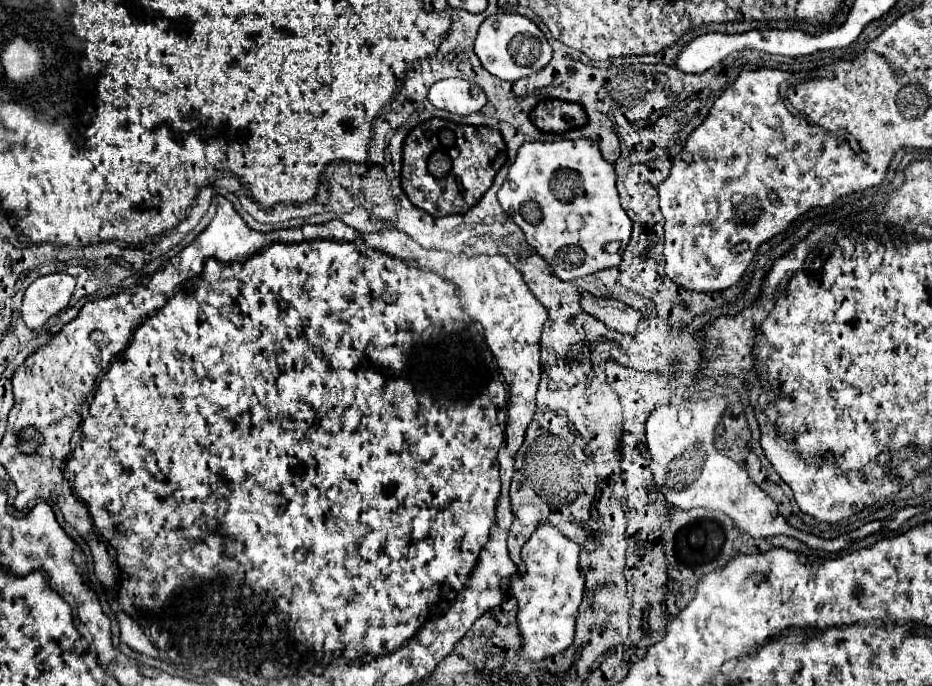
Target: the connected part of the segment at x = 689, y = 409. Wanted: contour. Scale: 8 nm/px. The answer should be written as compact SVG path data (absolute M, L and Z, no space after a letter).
M720 396L720 398L710 398L710 400L684 400L680 404L664 404L654 408L648 418L646 418L646 442L648 442L648 450L652 454L652 474L654 474L654 482L658 484L658 488L662 490L662 494L666 496L666 500L682 510L690 510L690 508L714 508L714 510L722 510L726 514L730 514L730 518L734 520L734 524L740 526L740 530L748 532L754 538L766 538L766 536L778 536L778 534L786 534L803 542L812 549L818 549L830 553L838 553L838 550L844 551L848 546L846 536L840 538L825 540L813 534L792 528L784 516L778 514L776 502L762 492L748 476L748 472L744 470L744 466L740 466L738 462L734 462L732 458L728 458L726 454L722 454L716 446L714 446L714 430L720 422L720 418L724 416L724 410L728 406L728 398Z

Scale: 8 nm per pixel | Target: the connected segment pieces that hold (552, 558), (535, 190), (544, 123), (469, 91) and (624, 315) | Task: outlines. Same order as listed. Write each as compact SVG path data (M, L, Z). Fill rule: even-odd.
M550 524L538 526L538 530L522 548L526 574L518 580L512 580L510 588L518 598L518 622L524 638L524 648L520 654L532 662L566 650L574 640L574 624L584 594L584 574L578 566L578 552L578 544L568 540Z
M594 140L522 144L506 182L498 190L498 202L522 228L526 242L550 262L560 280L574 280L618 266L632 234L632 222L616 190L614 168L602 158ZM526 202L538 206L526 206ZM612 240L620 242L616 254L604 252L604 244Z
M540 100L530 112L532 124L542 132L562 134L586 124L586 112L580 104L564 100Z
M448 78L448 80L436 82L430 88L428 100L440 110L448 110L448 112L460 114L460 116L474 114L486 106L484 90L476 84L472 84L468 80L460 80L460 78Z
M590 292L580 294L580 304L584 312L604 322L608 328L618 332L634 332L636 324L640 322L640 312L610 298L596 298Z

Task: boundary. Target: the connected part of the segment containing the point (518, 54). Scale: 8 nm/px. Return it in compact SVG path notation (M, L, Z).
M494 14L486 18L478 28L474 52L490 74L510 82L542 70L552 60L552 46L548 44L544 32L520 14Z

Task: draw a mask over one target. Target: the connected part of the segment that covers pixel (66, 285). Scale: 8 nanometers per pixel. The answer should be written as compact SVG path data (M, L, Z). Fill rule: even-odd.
M56 272L36 278L24 294L22 318L28 328L38 330L44 322L64 310L72 298L76 280L70 274Z

